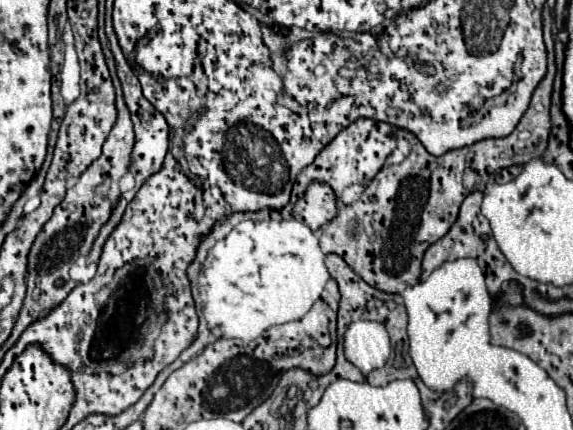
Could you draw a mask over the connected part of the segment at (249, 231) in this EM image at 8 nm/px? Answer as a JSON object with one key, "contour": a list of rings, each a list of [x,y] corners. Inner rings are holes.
{"contour":[[[243,221],[231,235],[219,241],[209,259],[203,263],[203,273],[199,277],[201,295],[205,303],[205,317],[209,329],[217,331],[221,337],[251,341],[263,335],[271,325],[281,325],[295,321],[311,309],[311,303],[319,299],[325,283],[329,281],[323,251],[315,233],[301,221]]]}

